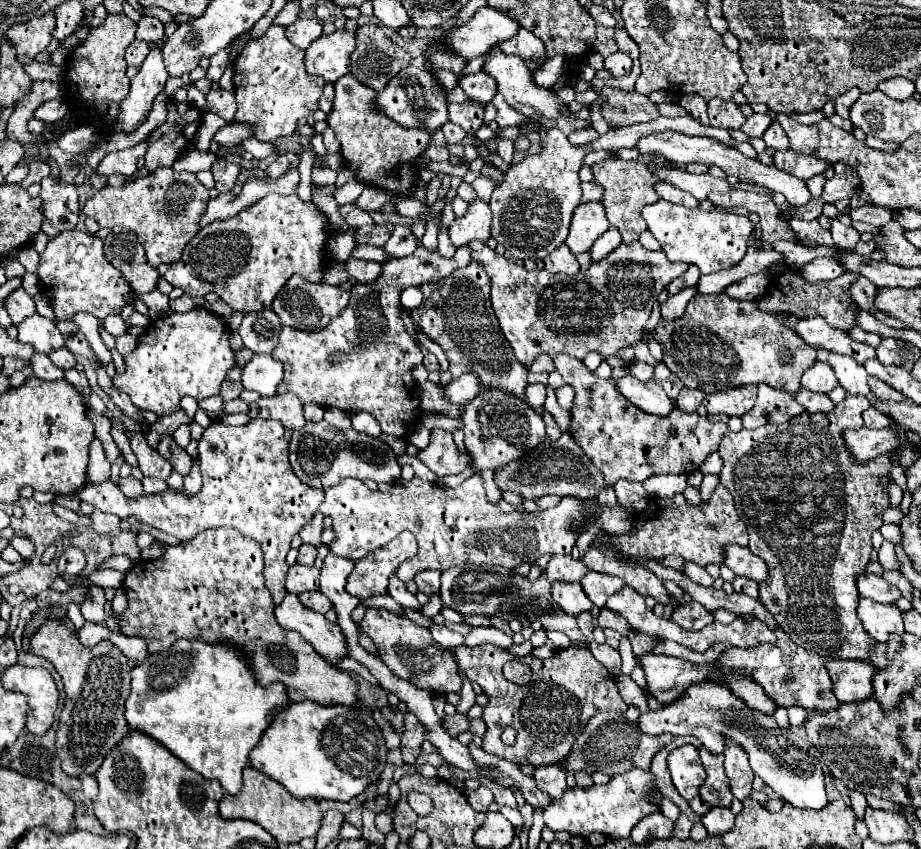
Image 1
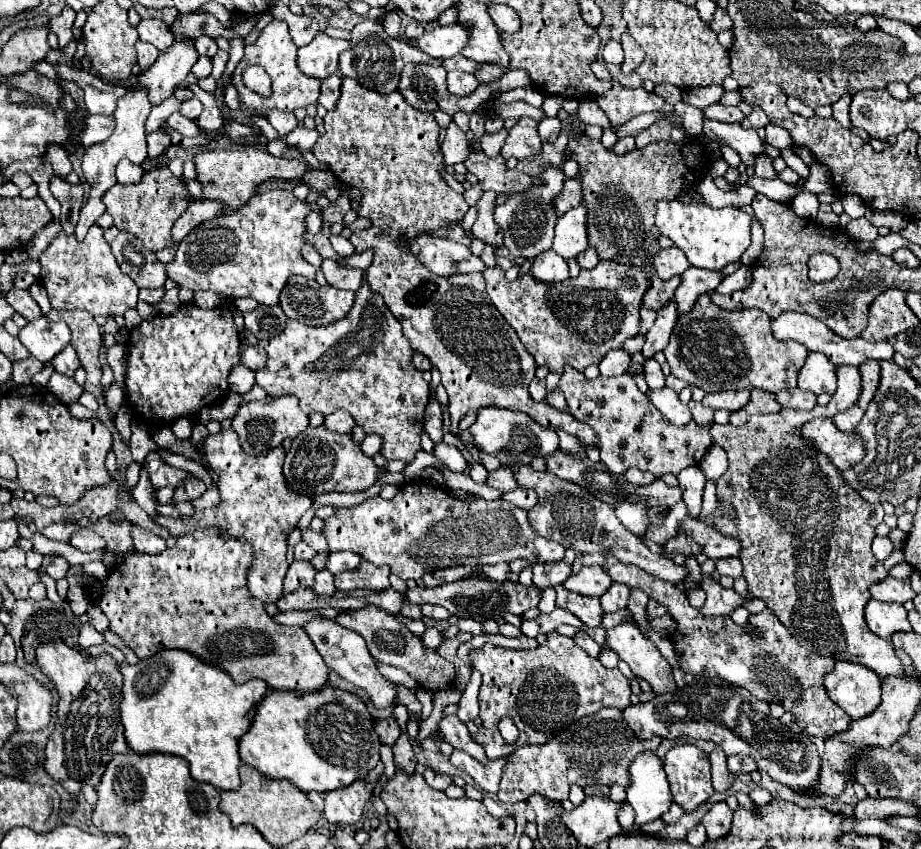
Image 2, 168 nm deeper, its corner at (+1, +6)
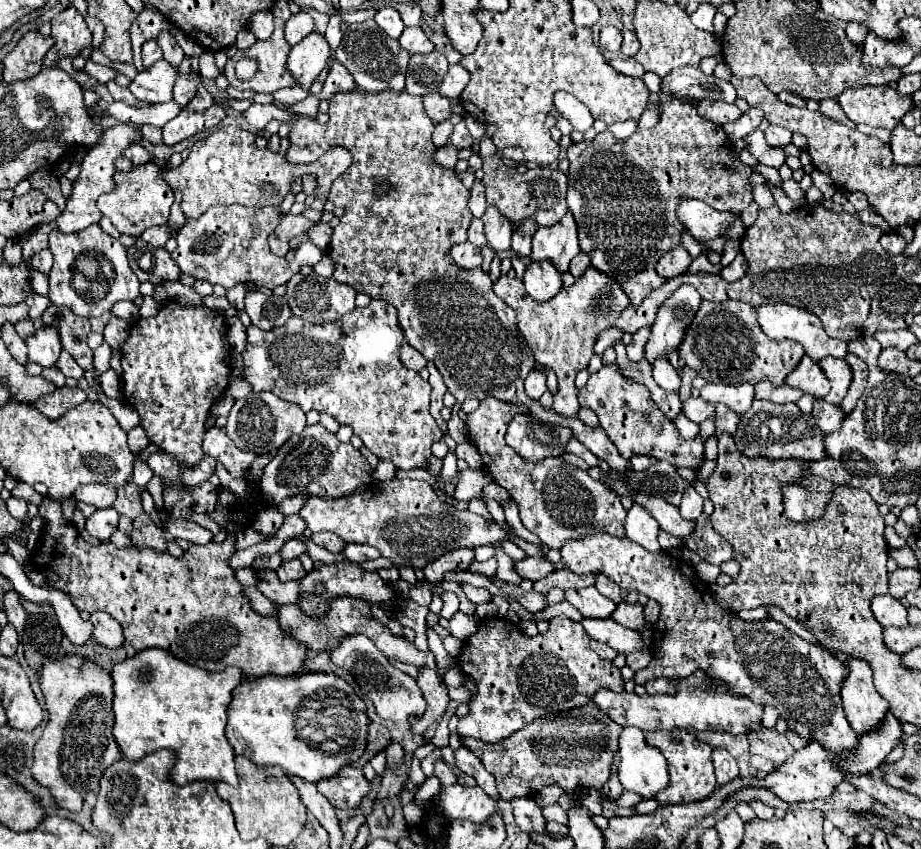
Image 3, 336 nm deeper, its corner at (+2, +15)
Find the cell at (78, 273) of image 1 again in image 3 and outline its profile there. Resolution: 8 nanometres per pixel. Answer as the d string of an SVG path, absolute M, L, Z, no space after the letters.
M98 223L68 235L60 229L52 229L48 235L48 249L54 255L54 265L48 275L48 299L54 305L64 305L74 313L90 319L110 311L118 301L134 301L136 297L140 297L140 281L128 267L126 247L122 247L118 239L102 233Z

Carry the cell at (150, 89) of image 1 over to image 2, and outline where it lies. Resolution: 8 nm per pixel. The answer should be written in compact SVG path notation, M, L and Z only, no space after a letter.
M131 90L129 94L125 94L119 104L117 104L117 110L113 112L115 116L115 130L113 134L95 144L95 146L89 146L85 150L85 156L83 156L83 174L85 174L85 180L89 182L89 198L85 202L85 206L81 208L81 214L79 214L79 222L77 222L77 228L75 228L75 238L83 240L89 226L95 224L95 220L105 214L105 204L101 202L103 194L113 186L117 184L117 178L115 178L115 166L119 160L123 158L129 158L131 162L135 164L143 164L143 160L147 158L147 144L145 144L145 120L151 112L151 104L149 104L149 98L143 90Z

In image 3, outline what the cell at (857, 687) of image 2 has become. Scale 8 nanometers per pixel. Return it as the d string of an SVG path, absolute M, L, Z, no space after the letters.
M848 659L846 667L848 675L840 689L842 707L852 729L862 735L882 721L888 709L888 701L876 691L872 683L872 669L866 665L866 661Z

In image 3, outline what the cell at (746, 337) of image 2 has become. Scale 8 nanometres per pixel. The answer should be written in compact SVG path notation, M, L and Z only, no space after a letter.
M702 301L692 323L686 327L684 339L678 347L678 357L694 369L708 383L760 383L770 379L782 385L786 375L796 369L804 355L802 345L790 339L772 341L758 325L758 311L742 301Z

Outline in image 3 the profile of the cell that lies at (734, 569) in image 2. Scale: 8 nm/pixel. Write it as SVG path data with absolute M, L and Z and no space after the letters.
M706 513L698 517L698 533L694 537L686 537L684 543L688 545L688 549L696 551L706 563L712 565L722 565L724 561L734 559L734 549L730 541L714 531Z

